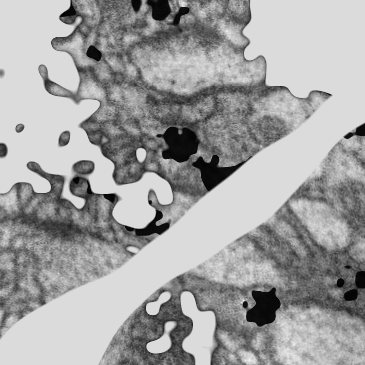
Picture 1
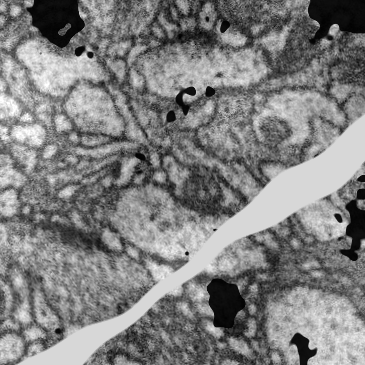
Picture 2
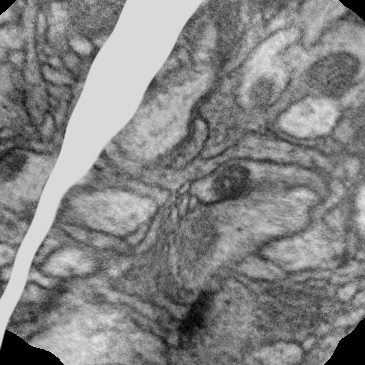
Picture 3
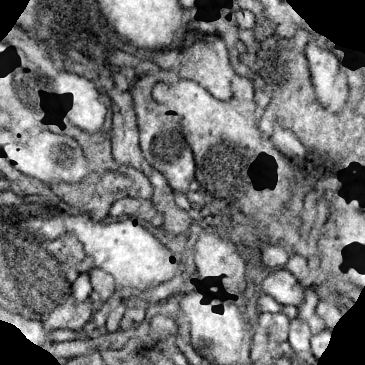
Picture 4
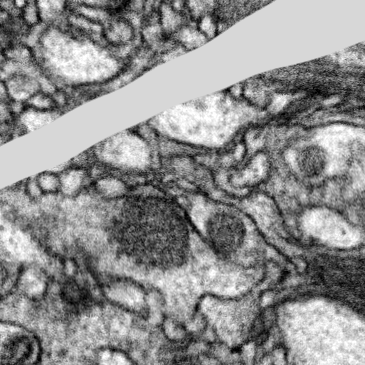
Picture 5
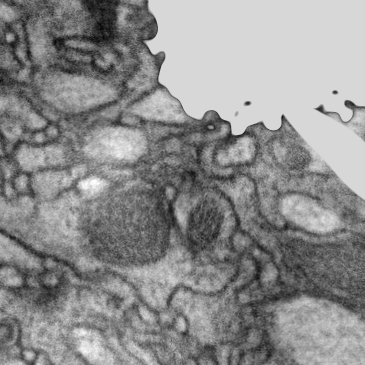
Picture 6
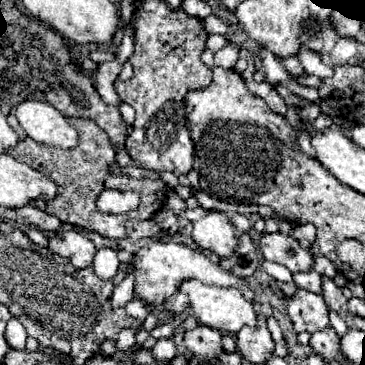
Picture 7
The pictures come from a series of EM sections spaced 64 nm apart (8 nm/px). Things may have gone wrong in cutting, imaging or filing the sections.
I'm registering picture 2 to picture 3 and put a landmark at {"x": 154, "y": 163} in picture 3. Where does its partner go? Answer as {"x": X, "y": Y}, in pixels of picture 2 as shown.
{"x": 151, "y": 99}

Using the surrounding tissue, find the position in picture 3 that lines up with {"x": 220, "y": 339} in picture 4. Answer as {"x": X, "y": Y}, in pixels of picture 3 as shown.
{"x": 17, "y": 177}

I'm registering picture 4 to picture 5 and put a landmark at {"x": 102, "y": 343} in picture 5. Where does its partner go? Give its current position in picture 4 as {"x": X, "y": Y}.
{"x": 331, "y": 118}

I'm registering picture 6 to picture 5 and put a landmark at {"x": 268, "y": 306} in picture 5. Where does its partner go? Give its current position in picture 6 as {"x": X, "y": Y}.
{"x": 245, "y": 304}

